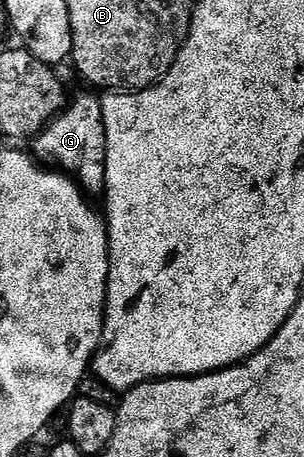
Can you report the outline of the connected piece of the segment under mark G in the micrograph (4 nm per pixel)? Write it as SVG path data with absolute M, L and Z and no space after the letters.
M79 93L76 97L74 94L63 110L29 141L29 152L40 165L66 173L88 195L102 194L107 187L105 115L101 115L100 98L91 93Z

